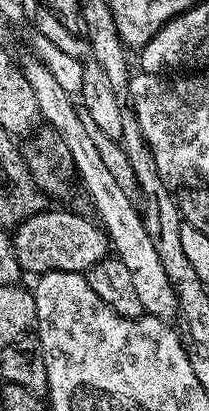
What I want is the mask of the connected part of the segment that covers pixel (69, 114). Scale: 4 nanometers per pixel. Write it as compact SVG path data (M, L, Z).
M29 60L26 63L23 62L22 68L28 83L34 90L41 120L44 123L46 121L56 131L61 141L59 142L61 148L73 163L79 179L81 177L99 217L97 220L108 236L115 256L132 274L132 283L135 284L136 295L140 299L143 310L149 316L165 321L171 320L177 314L178 300L175 289L168 283L164 267L161 266L160 255L157 254L156 247L148 236L147 228L144 227L143 214L138 213L134 201L124 194L115 178L105 168L105 164L102 163L94 144L80 122L77 106L74 107L64 89L65 84L54 78L52 72L46 69L40 60Z

